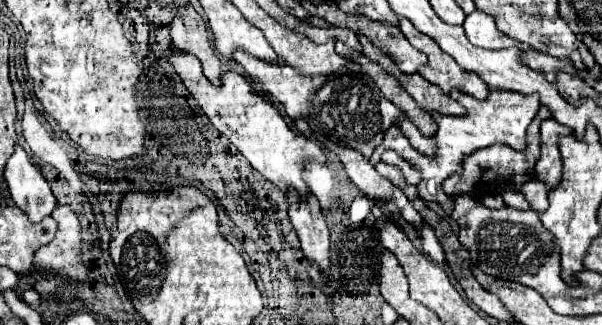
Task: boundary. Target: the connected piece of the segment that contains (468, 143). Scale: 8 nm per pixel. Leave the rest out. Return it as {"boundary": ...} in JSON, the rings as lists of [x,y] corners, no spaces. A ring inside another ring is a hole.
{"boundary":[[[489,90],[487,100],[475,100],[473,96],[467,96],[465,92],[453,92],[453,96],[467,110],[467,114],[465,116],[447,116],[447,114],[439,114],[439,112],[433,114],[433,116],[437,116],[437,126],[439,126],[439,130],[433,136],[435,144],[437,144],[437,150],[433,156],[425,156],[425,154],[417,152],[415,148],[411,148],[409,140],[403,138],[403,132],[399,132],[399,124],[393,124],[385,132],[385,138],[379,144],[379,148],[375,148],[373,156],[369,158],[371,164],[377,164],[377,162],[381,162],[381,154],[385,150],[395,150],[423,174],[423,180],[417,186],[419,196],[427,202],[439,202],[447,210],[453,208],[453,200],[443,192],[443,188],[441,188],[443,180],[453,174],[463,172],[461,164],[463,164],[465,156],[469,156],[471,152],[479,150],[479,148],[487,148],[495,142],[503,142],[503,144],[511,146],[513,150],[525,150],[525,130],[533,118],[507,118],[507,116],[535,116],[537,108],[539,108],[539,104],[535,104],[535,100],[531,100],[531,98],[525,100],[525,96],[519,96],[517,92],[513,96],[513,100],[509,100],[513,104],[499,104],[499,90]],[[491,100],[493,100],[493,104],[491,104]],[[497,104],[499,104],[499,108],[497,108]]]}

